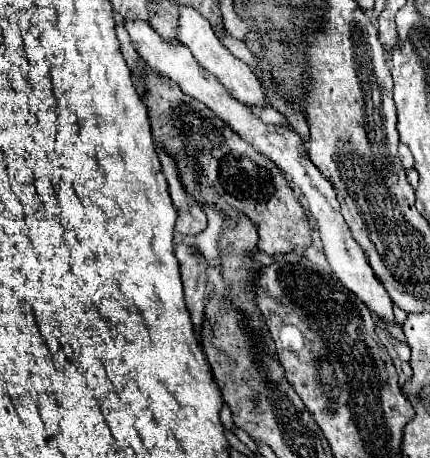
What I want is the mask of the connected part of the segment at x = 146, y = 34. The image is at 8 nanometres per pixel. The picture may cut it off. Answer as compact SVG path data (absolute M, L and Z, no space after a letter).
M125 21L125 27L127 27L129 35L131 35L131 41L133 41L137 53L141 55L141 59L151 69L157 69L161 75L177 81L177 85L185 93L189 93L189 97L195 97L201 103L205 103L237 135L241 135L241 139L245 139L259 153L263 153L267 159L271 159L303 191L305 201L307 201L307 209L317 219L317 227L319 227L321 241L323 241L323 251L325 251L327 261L329 261L333 273L337 275L337 279L369 307L373 317L387 319L389 323L395 323L393 301L391 301L387 289L375 277L371 265L365 259L363 249L353 239L353 235L351 235L351 231L349 231L349 227L347 227L347 223L345 223L345 219L343 219L343 215L339 211L339 201L337 201L337 195L335 195L331 183L319 173L319 169L309 161L309 157L305 157L303 139L295 131L291 131L287 127L267 125L267 123L259 121L257 117L253 117L253 113L243 103L239 103L237 99L229 97L229 93L225 93L225 87L217 81L217 77L209 75L203 67L199 67L199 63L195 61L191 49L187 45L183 45L181 41L173 41L173 39L165 41L147 21Z

